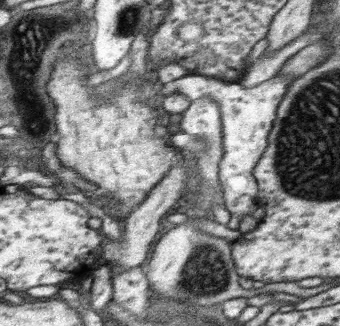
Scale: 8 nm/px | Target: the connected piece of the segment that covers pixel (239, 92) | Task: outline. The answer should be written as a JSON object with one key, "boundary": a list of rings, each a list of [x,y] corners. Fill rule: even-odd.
{"boundary":[[[188,73],[182,78],[164,84],[162,88],[165,96],[173,94],[185,95],[190,101],[211,97],[219,103],[222,110],[224,153],[220,164],[219,177],[226,198],[225,208],[230,212],[227,227],[239,229],[243,218],[252,215],[258,209],[258,185],[253,174],[254,168],[262,158],[267,146],[269,131],[272,129],[278,104],[290,89],[290,83],[296,79],[294,75],[276,75],[256,87],[244,87],[240,82],[234,83]]]}

